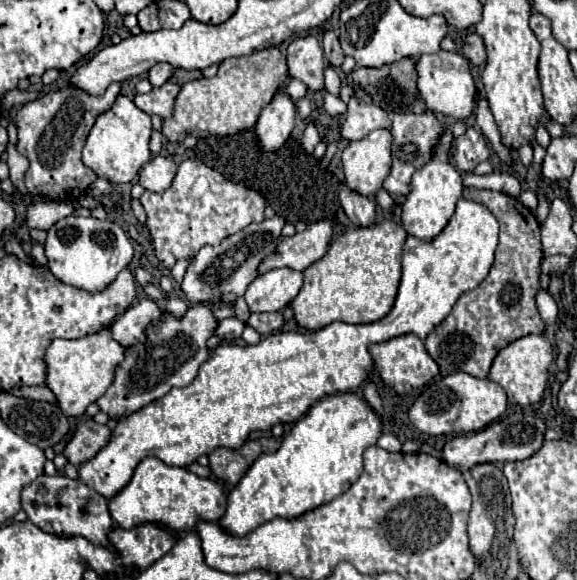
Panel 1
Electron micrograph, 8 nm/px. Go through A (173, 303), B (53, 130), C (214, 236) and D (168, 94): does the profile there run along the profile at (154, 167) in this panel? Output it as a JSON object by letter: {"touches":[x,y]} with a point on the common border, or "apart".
{"A":"apart","B":"apart","C":{"touches":[167,187]},"D":"apart"}

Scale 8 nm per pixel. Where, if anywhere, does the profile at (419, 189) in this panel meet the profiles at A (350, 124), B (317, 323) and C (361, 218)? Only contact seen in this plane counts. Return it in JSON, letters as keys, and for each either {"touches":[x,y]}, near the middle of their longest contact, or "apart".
{"A":"apart","B":{"touches":[403,227]},"C":"apart"}

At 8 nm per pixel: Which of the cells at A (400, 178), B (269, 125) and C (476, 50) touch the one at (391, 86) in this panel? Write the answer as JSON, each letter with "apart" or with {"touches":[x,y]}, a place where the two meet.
{"A":{"touches":[404,112]},"B":"apart","C":"apart"}

